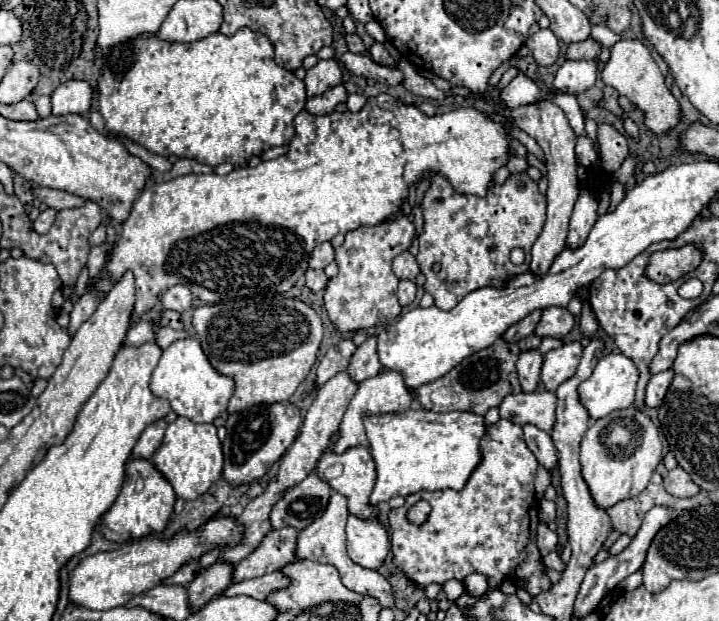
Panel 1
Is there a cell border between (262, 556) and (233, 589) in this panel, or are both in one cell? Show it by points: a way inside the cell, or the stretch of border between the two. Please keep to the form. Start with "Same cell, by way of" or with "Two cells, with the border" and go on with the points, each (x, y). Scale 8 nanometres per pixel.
Two cells, with the border (233, 582), (244, 581), (245, 579), (261, 577), (261, 575), (271, 574), (275, 571), (280, 571)

